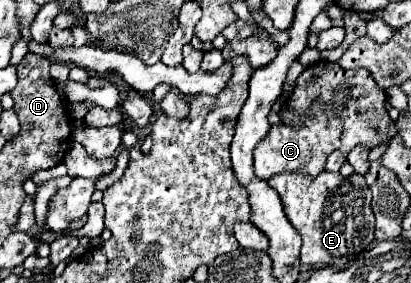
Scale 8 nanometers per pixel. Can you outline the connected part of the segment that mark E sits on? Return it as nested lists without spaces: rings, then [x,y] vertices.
[[[322,172],[316,178],[302,174],[280,174],[272,176],[268,184],[278,192],[286,218],[302,236],[300,262],[304,266],[342,266],[372,244],[372,194],[362,176],[352,174],[350,178],[342,178],[338,172]]]

